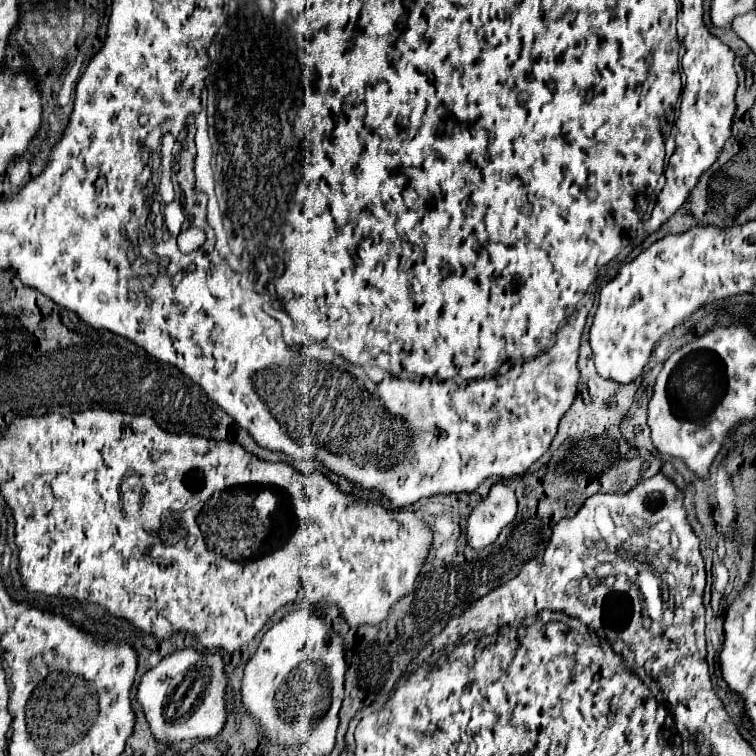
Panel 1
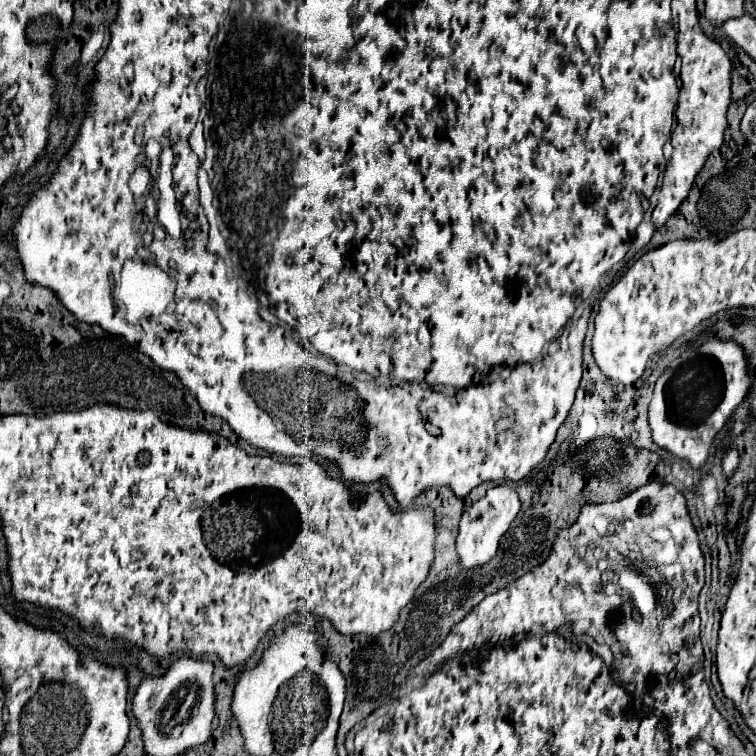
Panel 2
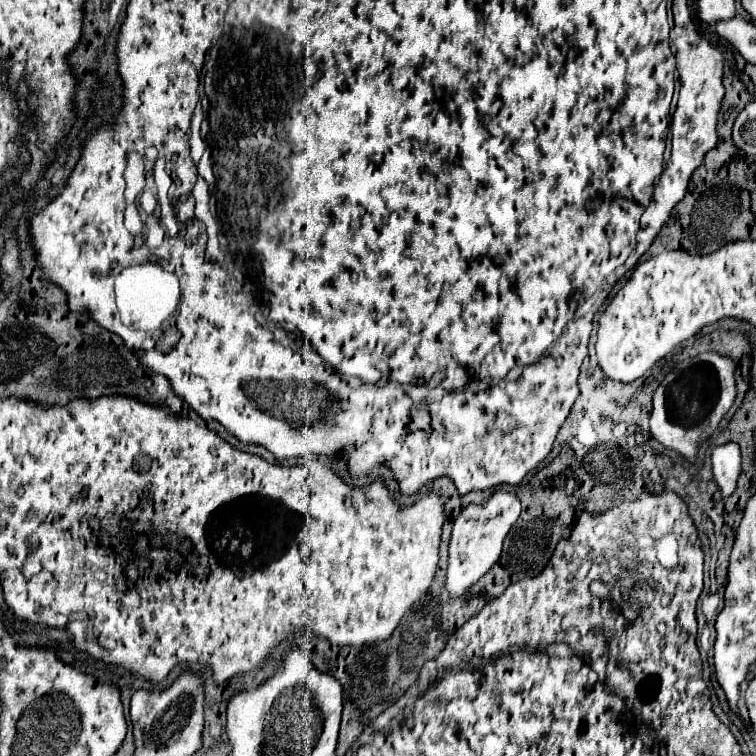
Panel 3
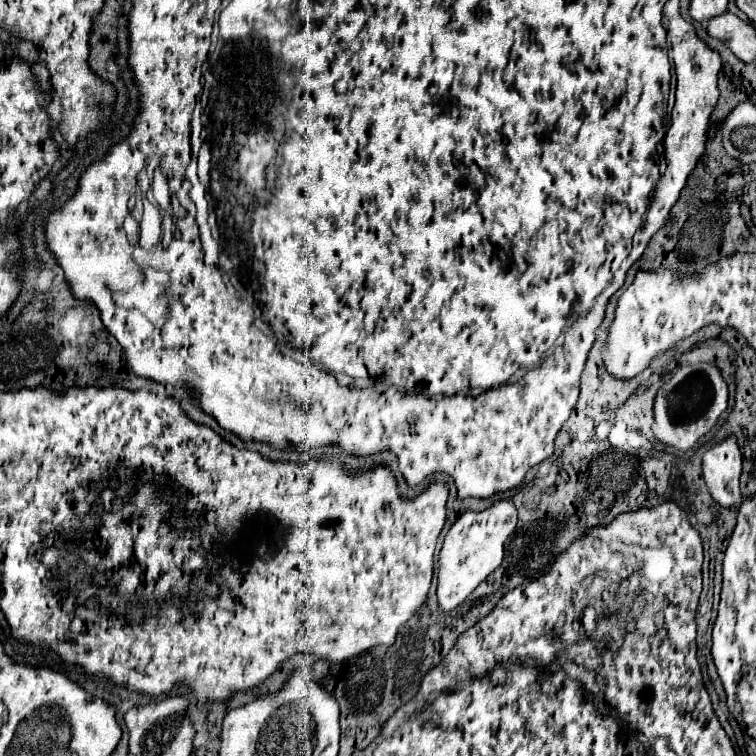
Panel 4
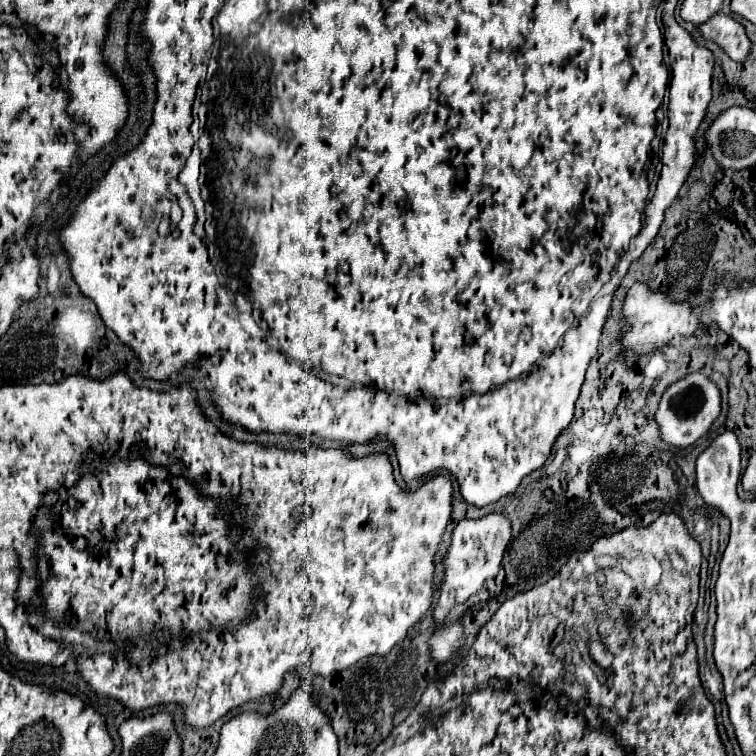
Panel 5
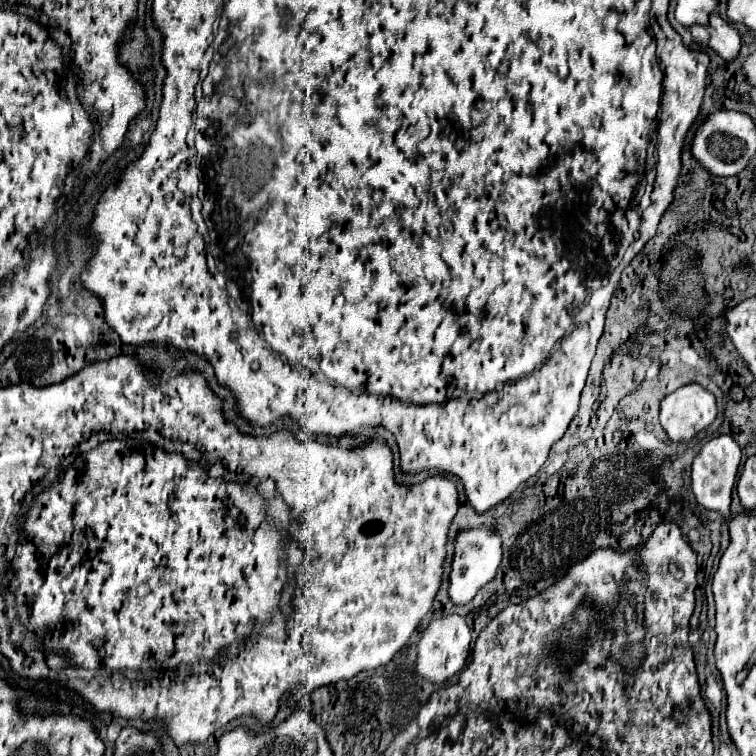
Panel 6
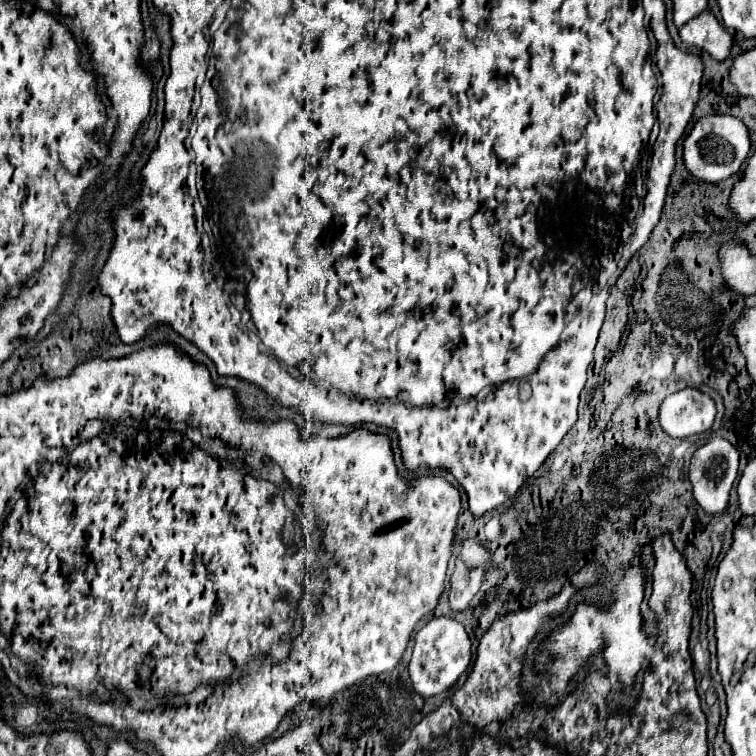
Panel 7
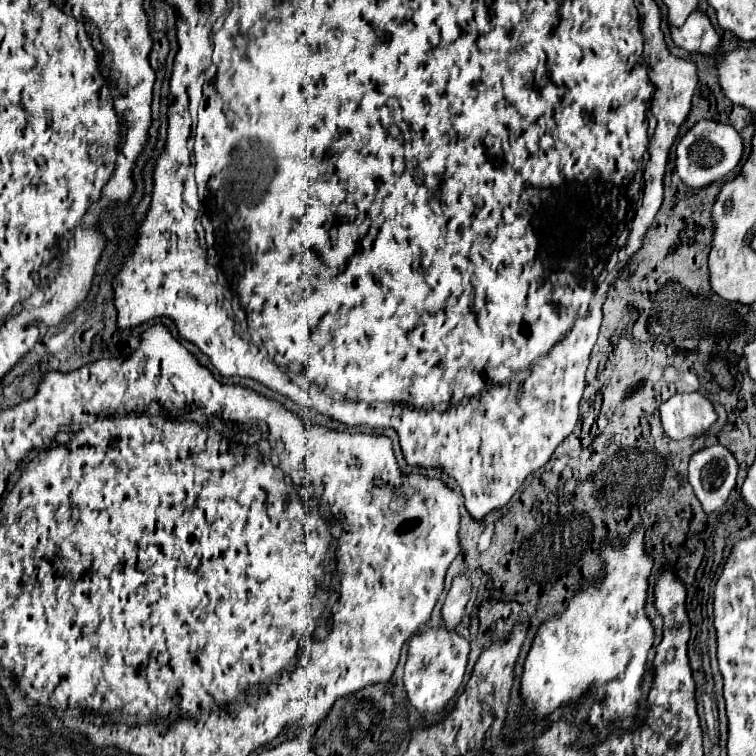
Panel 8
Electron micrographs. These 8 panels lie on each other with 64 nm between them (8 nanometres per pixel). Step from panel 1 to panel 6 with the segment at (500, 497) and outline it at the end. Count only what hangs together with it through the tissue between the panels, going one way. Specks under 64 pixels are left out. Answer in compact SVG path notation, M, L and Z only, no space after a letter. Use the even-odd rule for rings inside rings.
M494 524L480 526L476 530L458 530L454 542L454 556L452 556L452 570L450 570L450 588L448 596L454 604L468 604L476 592L496 576L496 570L502 560L502 538L496 532Z

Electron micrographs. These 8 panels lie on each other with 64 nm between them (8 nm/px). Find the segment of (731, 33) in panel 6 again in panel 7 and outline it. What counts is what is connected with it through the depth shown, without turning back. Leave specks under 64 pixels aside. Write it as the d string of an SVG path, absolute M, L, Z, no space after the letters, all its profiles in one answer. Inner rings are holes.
M708 10L698 18L692 18L688 24L684 24L680 28L680 36L684 44L702 48L710 52L710 56L716 60L726 60L734 44L732 34Z

